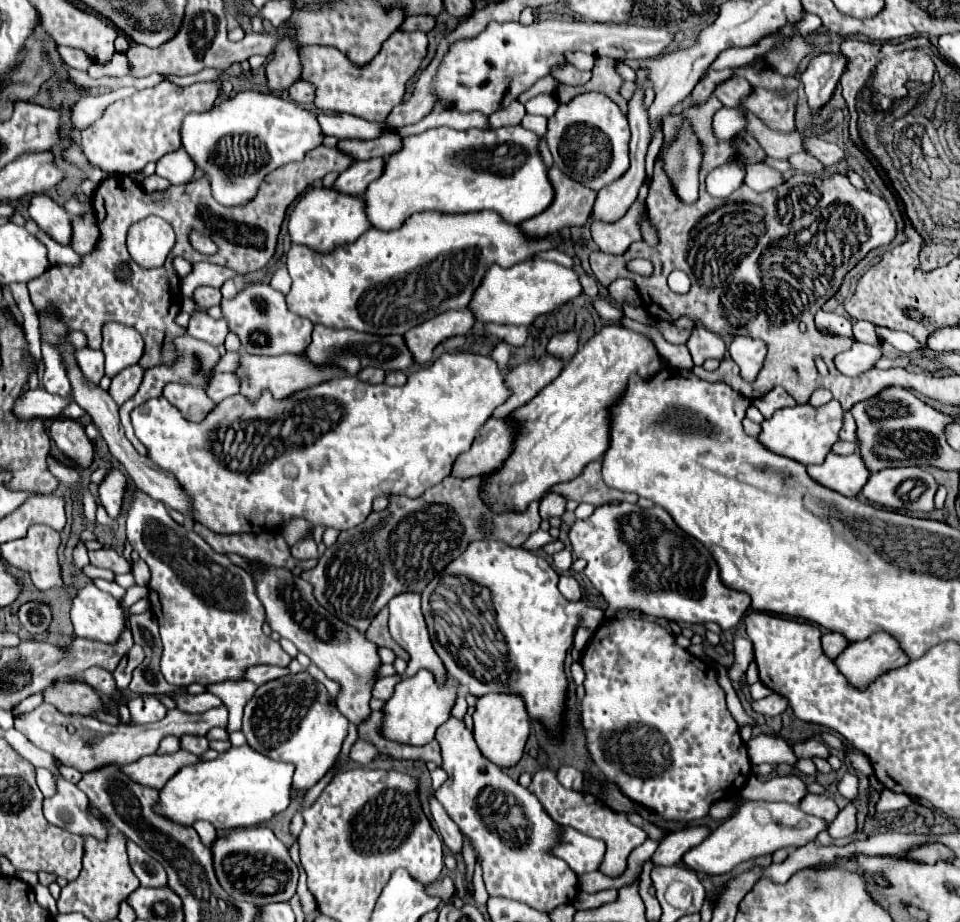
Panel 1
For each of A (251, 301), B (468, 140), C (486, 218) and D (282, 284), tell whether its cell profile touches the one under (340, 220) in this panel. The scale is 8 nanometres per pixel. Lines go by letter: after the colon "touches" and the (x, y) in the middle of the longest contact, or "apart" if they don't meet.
A: apart
B: touches (363, 212)
C: touches (333, 250)
D: apart

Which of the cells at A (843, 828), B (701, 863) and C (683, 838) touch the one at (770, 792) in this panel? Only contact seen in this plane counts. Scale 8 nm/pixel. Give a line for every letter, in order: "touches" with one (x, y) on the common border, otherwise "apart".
A: apart
B: touches (772, 801)
C: apart

